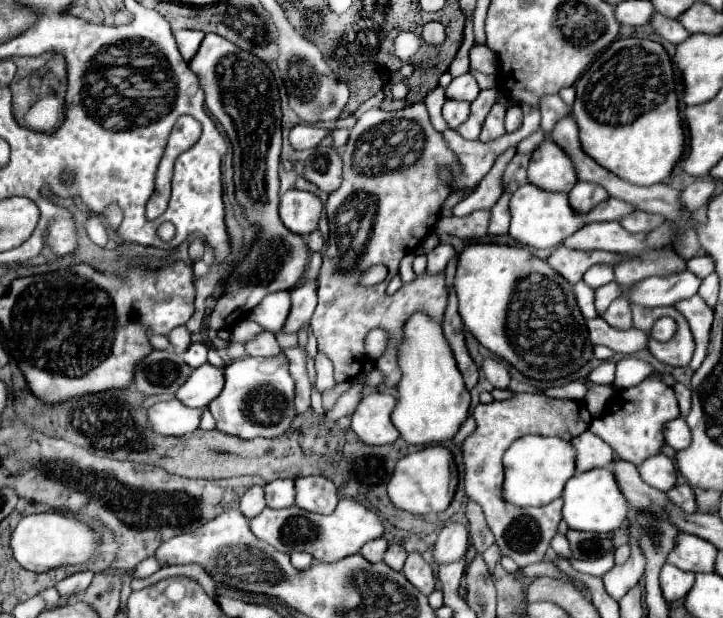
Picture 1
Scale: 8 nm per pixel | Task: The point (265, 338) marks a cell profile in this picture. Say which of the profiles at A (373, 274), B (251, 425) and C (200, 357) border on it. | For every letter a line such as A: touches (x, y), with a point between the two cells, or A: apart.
A: apart
B: touches (264, 356)
C: apart

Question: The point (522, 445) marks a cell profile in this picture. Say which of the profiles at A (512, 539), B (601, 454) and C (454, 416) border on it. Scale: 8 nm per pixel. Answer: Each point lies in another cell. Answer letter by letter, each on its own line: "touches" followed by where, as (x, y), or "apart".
A: touches (503, 470)
B: touches (575, 455)
C: apart

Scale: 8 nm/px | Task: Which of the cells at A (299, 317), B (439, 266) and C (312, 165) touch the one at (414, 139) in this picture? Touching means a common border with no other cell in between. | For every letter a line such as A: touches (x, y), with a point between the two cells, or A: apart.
A: touches (317, 301)
B: touches (434, 274)
C: touches (341, 178)

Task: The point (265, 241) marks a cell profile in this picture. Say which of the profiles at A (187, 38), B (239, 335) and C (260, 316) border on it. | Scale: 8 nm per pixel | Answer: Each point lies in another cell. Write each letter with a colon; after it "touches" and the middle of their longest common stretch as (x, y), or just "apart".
A: touches (198, 48)
B: touches (238, 322)
C: touches (265, 296)

